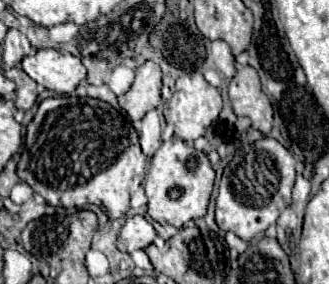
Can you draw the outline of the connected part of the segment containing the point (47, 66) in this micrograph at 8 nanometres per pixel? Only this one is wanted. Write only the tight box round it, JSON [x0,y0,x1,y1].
[23,48,87,94]

